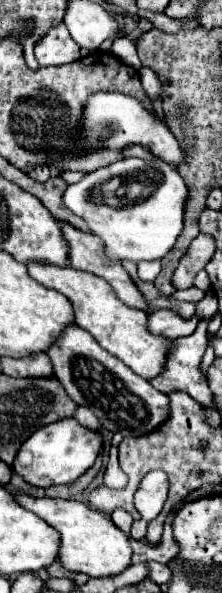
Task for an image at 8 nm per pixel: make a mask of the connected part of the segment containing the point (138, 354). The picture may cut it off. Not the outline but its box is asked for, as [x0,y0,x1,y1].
[28,262,172,380]

